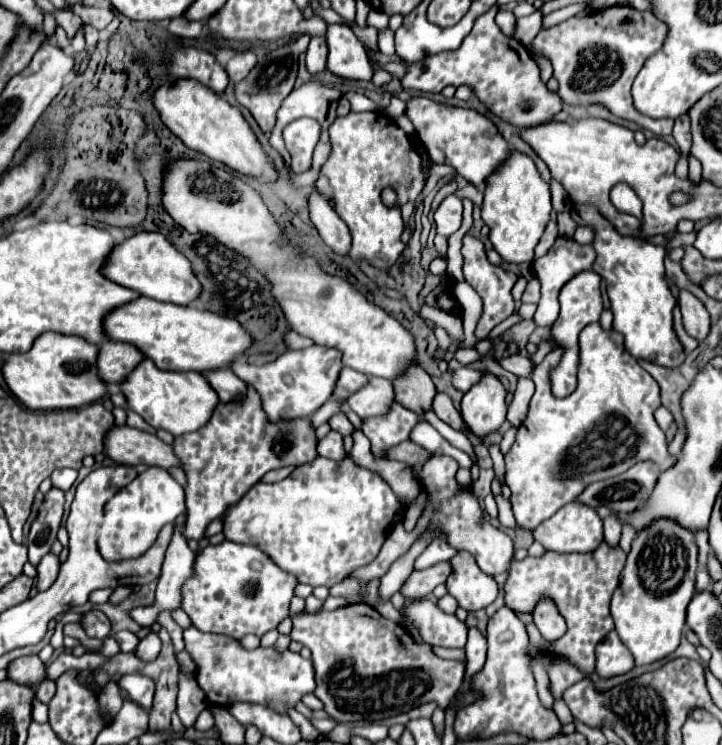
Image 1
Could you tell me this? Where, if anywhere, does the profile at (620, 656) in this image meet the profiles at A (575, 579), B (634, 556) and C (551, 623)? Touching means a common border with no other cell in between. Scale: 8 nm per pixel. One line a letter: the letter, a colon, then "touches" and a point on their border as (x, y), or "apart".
A: touches (595, 648)
B: touches (625, 646)
C: apart

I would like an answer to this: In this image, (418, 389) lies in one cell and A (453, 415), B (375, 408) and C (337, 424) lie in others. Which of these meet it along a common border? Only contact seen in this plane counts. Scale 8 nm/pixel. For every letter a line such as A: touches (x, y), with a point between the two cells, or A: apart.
A: touches (432, 400)
B: touches (393, 389)
C: apart

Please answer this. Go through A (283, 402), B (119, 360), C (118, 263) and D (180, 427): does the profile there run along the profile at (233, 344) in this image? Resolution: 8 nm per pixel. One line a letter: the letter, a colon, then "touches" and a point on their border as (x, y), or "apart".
A: touches (234, 358)
B: touches (128, 343)
C: touches (164, 301)
D: touches (170, 371)

